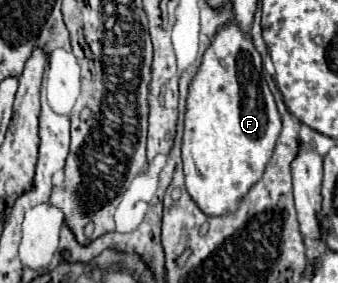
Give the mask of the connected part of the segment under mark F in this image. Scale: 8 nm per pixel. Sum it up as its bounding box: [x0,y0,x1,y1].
[183,24,281,216]

